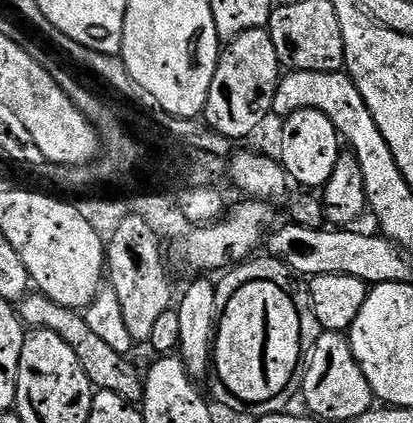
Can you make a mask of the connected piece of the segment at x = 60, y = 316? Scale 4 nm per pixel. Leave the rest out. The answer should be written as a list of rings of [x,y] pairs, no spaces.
[[[41,293],[27,294],[21,303],[17,304],[16,310],[19,319],[27,328],[36,331],[51,331],[56,333],[76,353],[76,361],[84,369],[91,384],[98,391],[111,391],[127,401],[138,401],[142,397],[143,376],[129,363],[127,356],[112,349],[107,342],[96,337],[88,327],[85,314],[68,311],[64,307],[57,307],[47,295]]]

